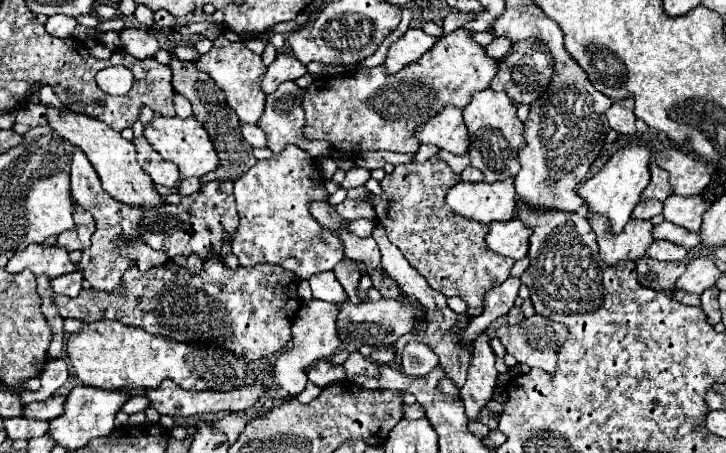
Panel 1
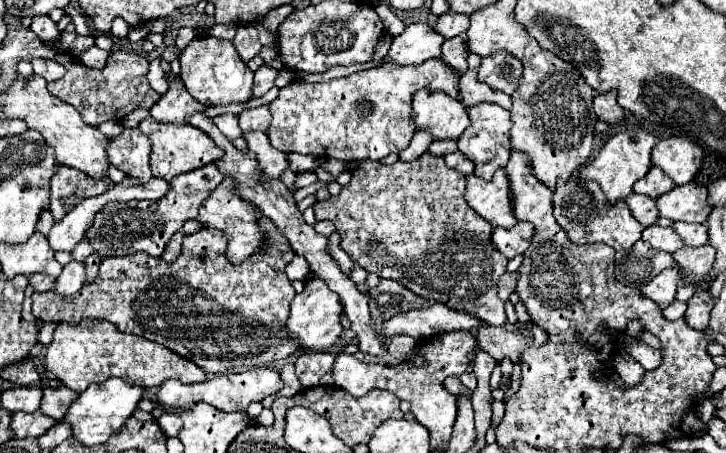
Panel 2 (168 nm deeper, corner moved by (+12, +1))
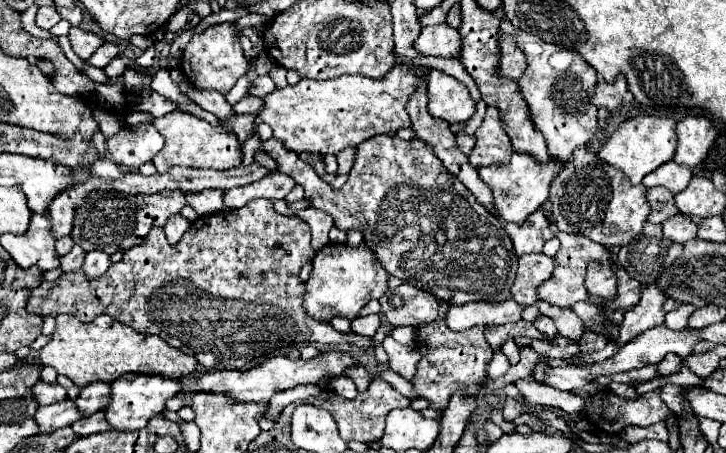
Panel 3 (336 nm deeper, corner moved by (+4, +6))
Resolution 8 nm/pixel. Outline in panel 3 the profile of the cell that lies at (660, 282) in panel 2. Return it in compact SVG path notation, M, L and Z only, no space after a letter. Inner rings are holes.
M648 284L642 290L642 298L638 306L624 312L624 320L618 326L618 338L614 340L614 344L624 346L624 342L630 342L644 330L664 324L664 310L662 310L664 300L666 296L654 284Z

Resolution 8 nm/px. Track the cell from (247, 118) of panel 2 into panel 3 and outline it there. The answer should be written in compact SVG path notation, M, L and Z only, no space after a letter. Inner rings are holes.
M244 96L240 102L236 102L232 108L236 114L256 114L262 106L262 100L256 96Z

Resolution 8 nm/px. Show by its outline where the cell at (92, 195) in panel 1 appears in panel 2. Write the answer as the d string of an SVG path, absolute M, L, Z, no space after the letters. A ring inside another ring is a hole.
M58 167L58 171L52 177L50 211L54 211L56 219L60 219L64 211L70 211L82 199L94 197L99 194L99 191L100 194L106 191L109 182L112 181L108 177L105 180L96 181L72 167Z

